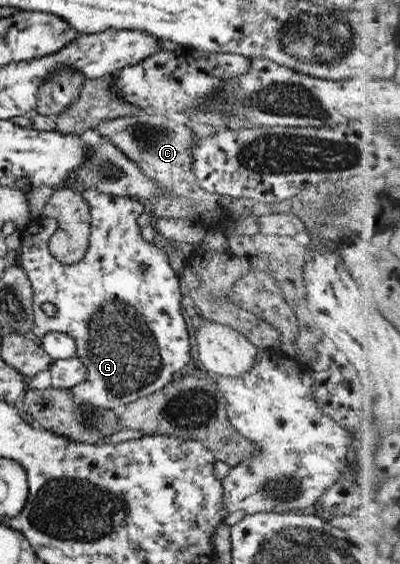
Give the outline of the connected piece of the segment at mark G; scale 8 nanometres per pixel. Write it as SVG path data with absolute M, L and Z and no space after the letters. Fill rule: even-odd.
M85 189L81 194L87 201L90 210L88 245L81 261L71 265L65 265L64 263L57 262L54 257L51 257L48 248L49 237L53 234L54 230L57 230L57 222L51 217L35 216L32 217L29 222L25 222L24 228L19 230L20 244L18 250L19 257L21 258L17 260L17 267L19 267L19 269L25 273L27 279L29 279L29 285L31 286L32 291L31 308L33 327L31 327L30 336L38 340L47 333L59 332L73 339L73 342L75 343L74 356L83 363L86 373L85 378L79 384L76 384L69 389L71 396L73 396L73 400L79 402L80 406L89 404L89 406L96 406L98 408L116 409L117 407L122 407L128 403L137 401L139 398L148 396L157 390L161 390L165 384L169 384L171 376L173 376L177 370L181 370L185 365L190 365L191 359L189 356L189 338L187 335L186 323L179 311L182 309L183 305L184 289L180 282L180 275L173 273L163 250L153 246L150 242L145 242L140 235L137 218L139 218L143 212L143 205L141 205L138 200L105 194L95 189ZM44 303L50 303L55 307L55 310L57 311L55 317L49 318L44 315L43 311L39 308Z

